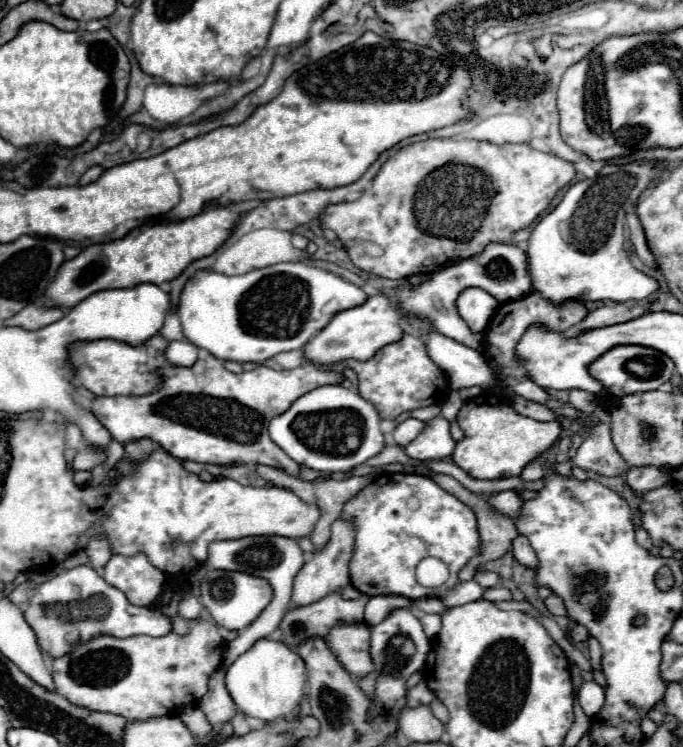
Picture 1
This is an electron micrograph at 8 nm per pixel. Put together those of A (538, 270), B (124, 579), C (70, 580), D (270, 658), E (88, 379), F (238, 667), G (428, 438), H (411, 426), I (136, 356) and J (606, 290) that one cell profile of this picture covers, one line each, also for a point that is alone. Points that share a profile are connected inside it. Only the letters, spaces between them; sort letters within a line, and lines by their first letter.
A J
B
C
D F
E I
G
H

